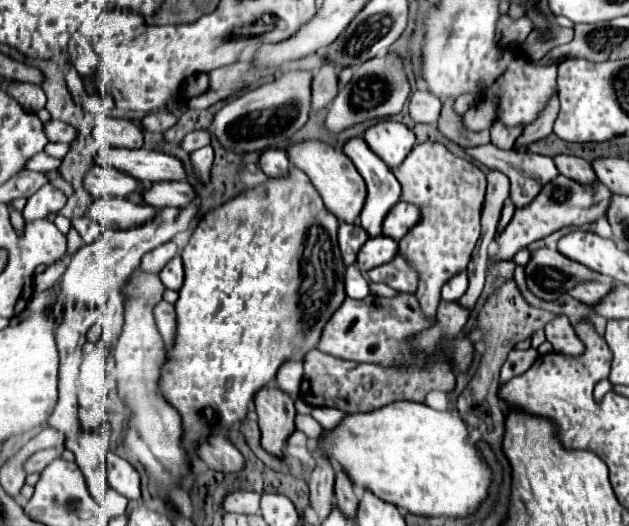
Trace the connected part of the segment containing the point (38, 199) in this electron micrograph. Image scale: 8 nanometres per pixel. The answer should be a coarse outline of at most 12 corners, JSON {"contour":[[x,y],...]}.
{"contour":[[51,183],[27,199],[25,221],[57,213],[67,197]]}

